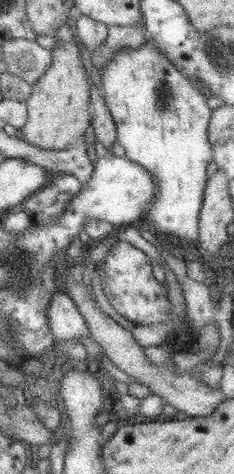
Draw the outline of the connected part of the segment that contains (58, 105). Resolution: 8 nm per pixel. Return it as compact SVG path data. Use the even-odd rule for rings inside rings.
M57 39L51 46L49 68L32 84L26 104L27 120L17 136L33 146L47 150L64 149L71 140L82 137L90 122L90 84L74 41Z

